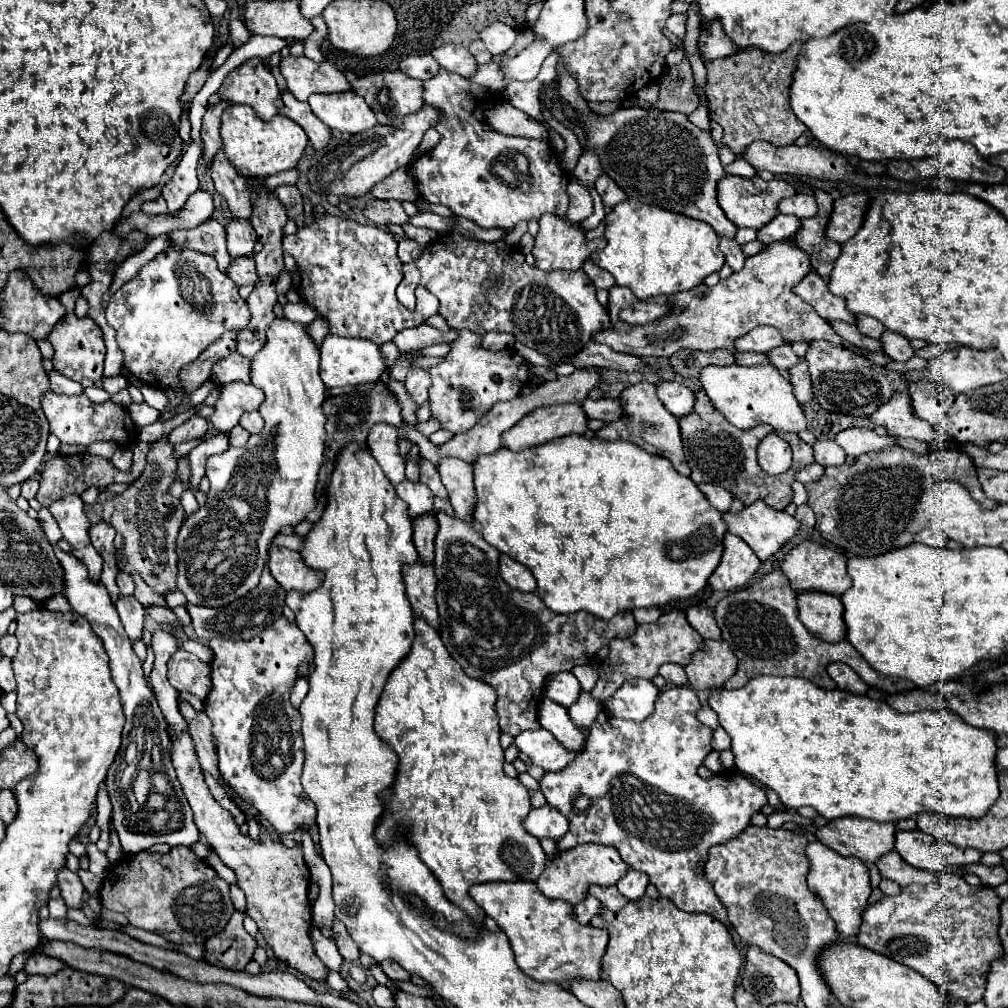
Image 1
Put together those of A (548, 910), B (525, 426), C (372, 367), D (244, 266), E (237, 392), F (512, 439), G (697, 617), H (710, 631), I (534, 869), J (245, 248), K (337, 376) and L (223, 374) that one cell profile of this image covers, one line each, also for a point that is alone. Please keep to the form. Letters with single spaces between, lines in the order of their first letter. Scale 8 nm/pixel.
A
B F
C K
D
E
G H
I
J
L

